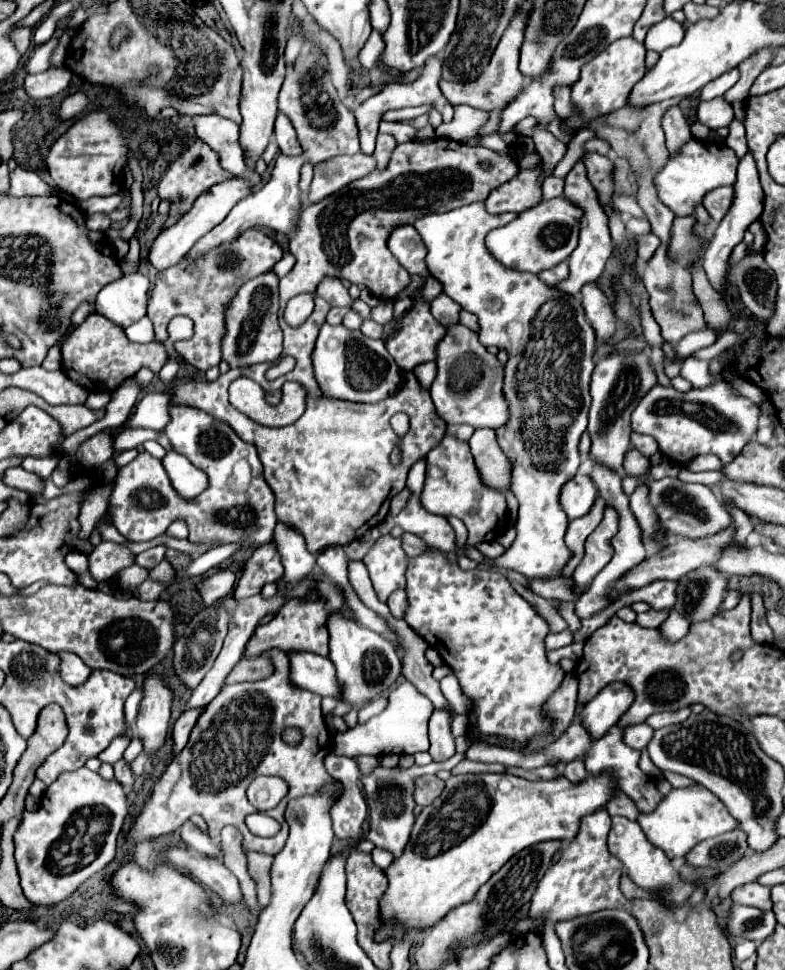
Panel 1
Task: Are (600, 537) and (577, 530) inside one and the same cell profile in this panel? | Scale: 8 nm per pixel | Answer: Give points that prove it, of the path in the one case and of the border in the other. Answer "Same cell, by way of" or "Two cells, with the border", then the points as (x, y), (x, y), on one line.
Two cells, with the border (571, 577), (574, 574), (575, 568), (584, 558), (585, 542), (588, 535), (599, 525), (601, 518), (603, 518), (604, 509), (607, 506)

